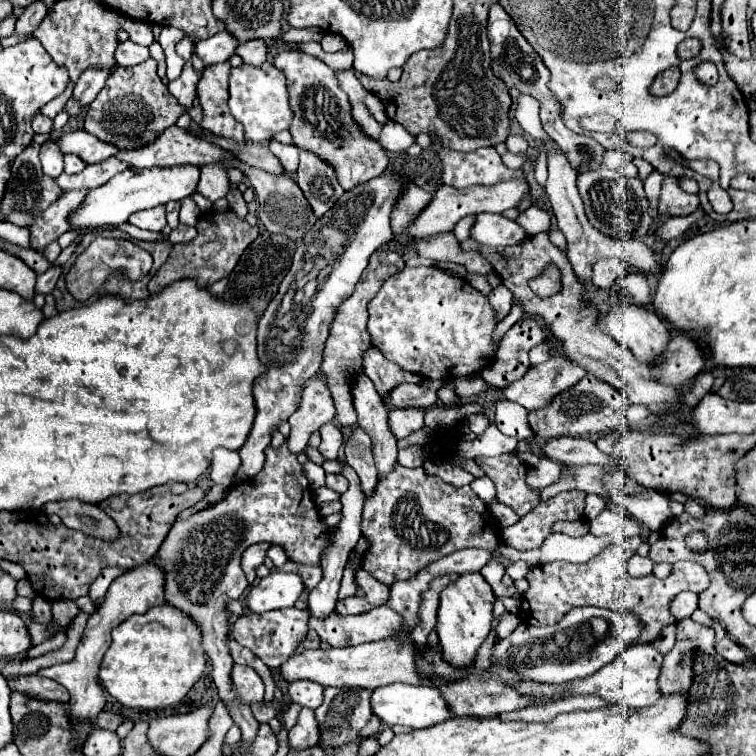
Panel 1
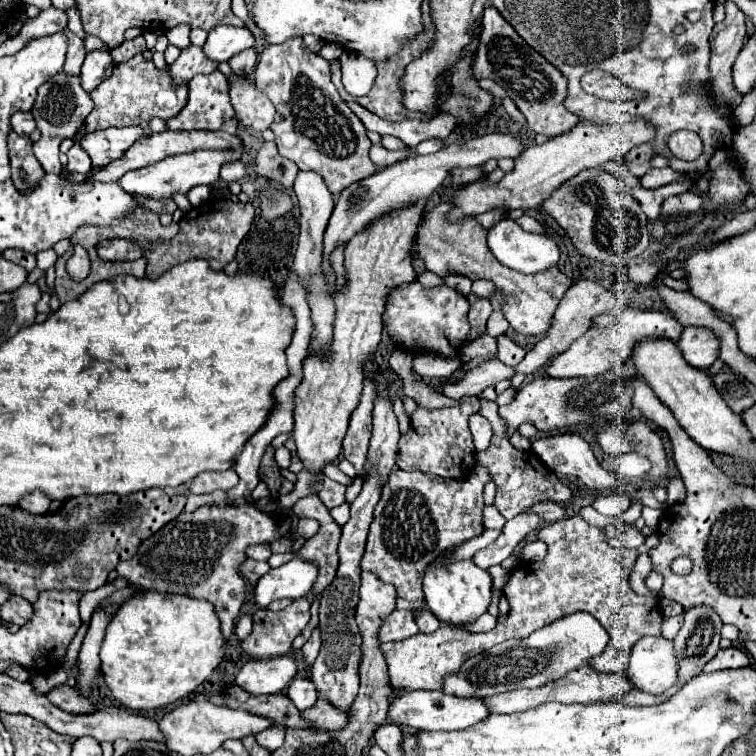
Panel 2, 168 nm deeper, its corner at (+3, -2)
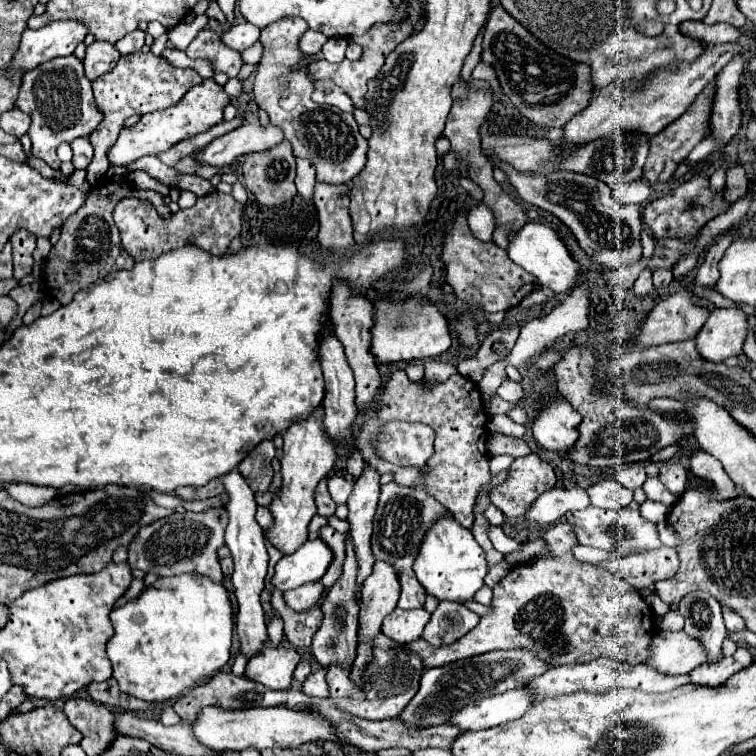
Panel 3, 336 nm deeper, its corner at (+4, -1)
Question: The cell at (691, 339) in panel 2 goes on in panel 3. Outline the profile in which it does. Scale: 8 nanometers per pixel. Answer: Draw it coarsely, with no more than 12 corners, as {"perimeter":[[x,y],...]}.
{"perimeter":[[715,308],[695,340],[705,360],[743,354],[747,312]]}

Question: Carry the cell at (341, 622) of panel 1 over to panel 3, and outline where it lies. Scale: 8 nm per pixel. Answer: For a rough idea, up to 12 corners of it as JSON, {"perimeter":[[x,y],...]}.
{"perimeter":[[395,608],[383,634],[409,644],[421,638],[427,610]]}

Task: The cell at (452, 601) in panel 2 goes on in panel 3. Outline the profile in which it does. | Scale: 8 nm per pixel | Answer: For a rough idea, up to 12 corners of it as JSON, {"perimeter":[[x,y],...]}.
{"perimeter":[[441,516],[413,562],[437,600],[463,602],[485,584],[471,530]]}

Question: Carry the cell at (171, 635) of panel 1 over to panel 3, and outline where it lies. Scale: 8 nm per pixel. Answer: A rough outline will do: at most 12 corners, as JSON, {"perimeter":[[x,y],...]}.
{"perimeter":[[157,578],[115,608],[125,694],[163,702],[229,660],[229,590]]}

